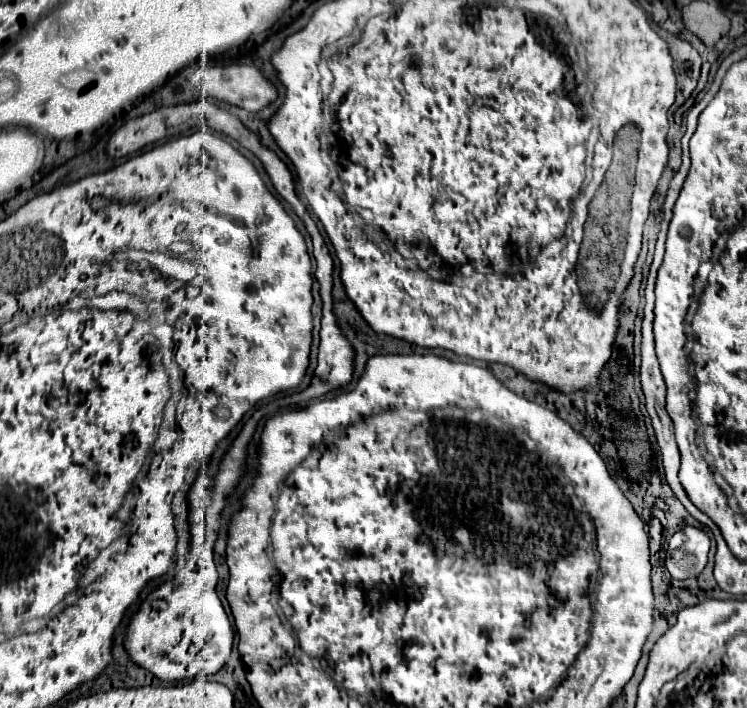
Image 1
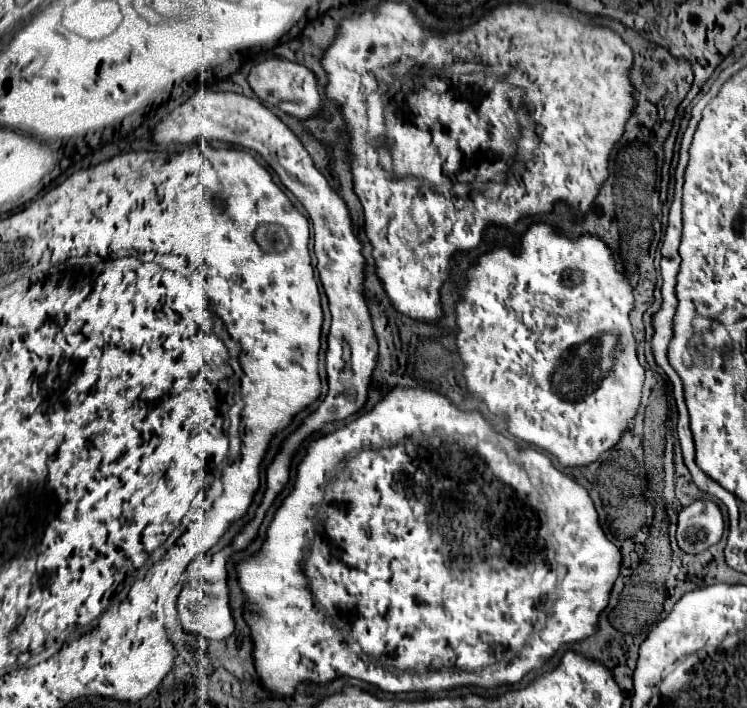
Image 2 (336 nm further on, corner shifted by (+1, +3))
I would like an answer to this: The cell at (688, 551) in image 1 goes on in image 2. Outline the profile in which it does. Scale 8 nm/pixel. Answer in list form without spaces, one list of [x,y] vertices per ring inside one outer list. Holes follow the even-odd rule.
[[[695,500],[679,512],[677,542],[685,552],[699,554],[721,540],[723,528],[719,504],[713,500]]]

